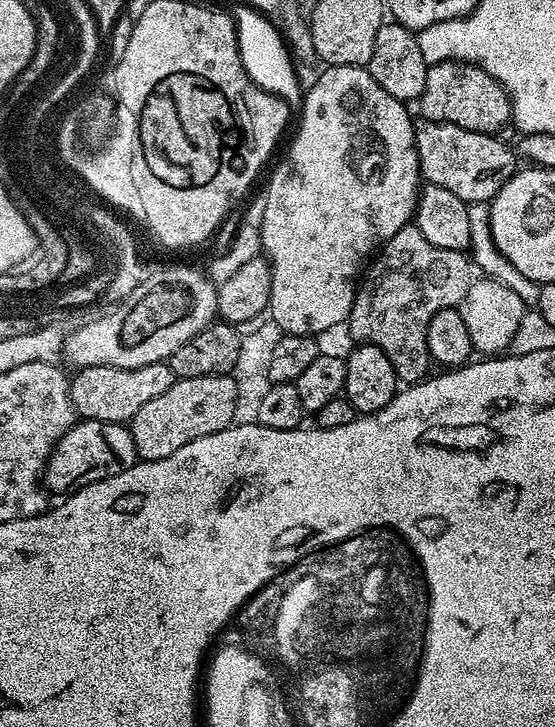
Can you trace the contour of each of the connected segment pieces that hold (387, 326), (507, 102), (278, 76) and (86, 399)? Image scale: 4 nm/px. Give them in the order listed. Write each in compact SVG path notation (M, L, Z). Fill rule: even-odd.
M410 222L383 244L371 264L368 277L366 272L359 281L346 329L356 344L378 346L390 358L397 381L418 384L430 372L426 326L438 310L459 308L474 279L473 261L464 252L442 250L442 246L426 242L422 230Z
M443 60L429 64L426 90L418 101L420 116L425 120L446 122L475 132L499 133L499 128L509 127L512 118L512 99L508 92L486 70L462 60Z
M241 4L232 10L243 68L253 84L268 93L274 93L288 105L289 109L298 110L303 107L304 88L300 86L293 55L283 33L280 34L279 30L264 16L267 15L247 4Z
M167 362L137 368L123 368L109 364L86 366L79 369L75 375L69 379L68 385L70 402L77 417L122 425L127 425L134 418L134 414L138 414L138 409L146 406L146 402L166 394L166 390L170 390L170 386L174 386L177 379L174 370L170 370Z

